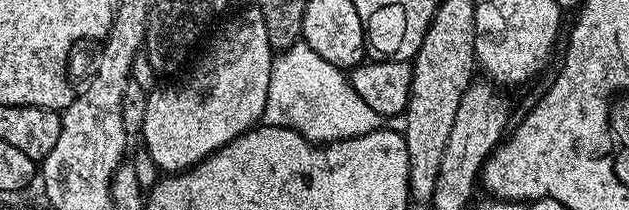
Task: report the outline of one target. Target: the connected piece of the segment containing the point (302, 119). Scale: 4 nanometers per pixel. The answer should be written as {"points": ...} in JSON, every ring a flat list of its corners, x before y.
{"points":[[304,41,293,42,274,58,263,119,268,126,285,127,287,130,299,132,314,145,328,145,339,143,343,139,367,137,383,123,382,116,377,115,375,109,371,109,371,105,367,105,367,101,363,101,363,97,355,91,346,72,323,61,323,57,319,57,319,53,312,51]]}

